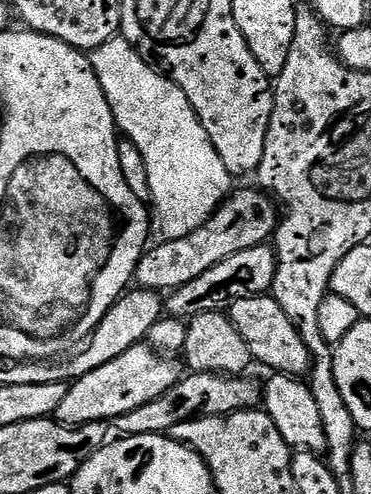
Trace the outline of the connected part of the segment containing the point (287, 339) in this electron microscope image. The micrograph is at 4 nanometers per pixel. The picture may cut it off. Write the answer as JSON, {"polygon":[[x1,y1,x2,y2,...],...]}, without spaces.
{"polygon":[[257,294,251,298,236,298,228,307,230,323,244,336,244,344,248,344,250,357,255,363,263,362,271,366,271,371,291,376,309,375,312,365,309,348,302,343,297,328,292,320,284,313,284,308,276,304,272,296]]}

